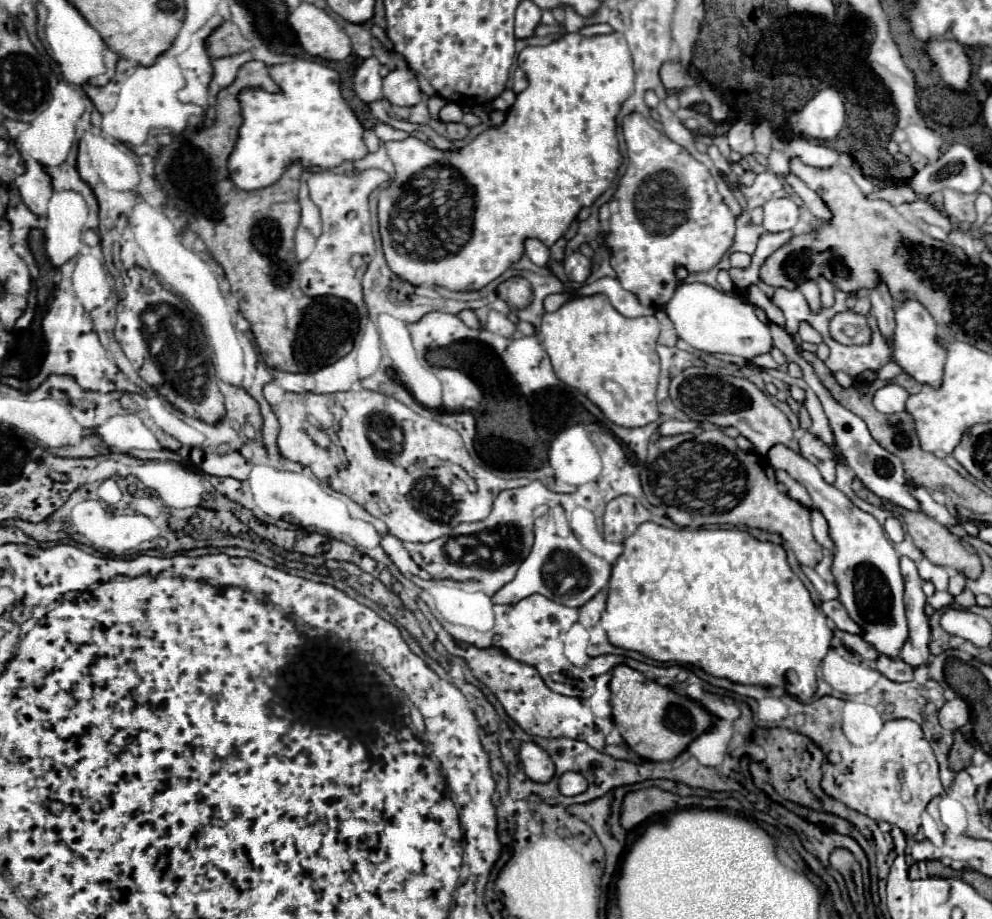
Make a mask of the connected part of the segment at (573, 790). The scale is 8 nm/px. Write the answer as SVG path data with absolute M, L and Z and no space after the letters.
M569 771L569 773L563 773L563 777L559 779L559 791L563 795L579 795L585 789L587 789L587 781L583 781L581 773Z

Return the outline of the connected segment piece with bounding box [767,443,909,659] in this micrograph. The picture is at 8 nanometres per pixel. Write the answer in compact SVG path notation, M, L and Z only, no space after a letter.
M773 445L767 451L767 461L773 469L785 469L795 481L799 481L811 495L813 509L817 509L827 519L829 537L835 545L831 571L839 589L839 601L845 605L849 617L861 627L863 641L873 645L881 655L897 659L907 641L909 629L903 605L899 555L889 543L883 527L875 517L853 505L845 493L839 493L839 489L825 483L815 465L785 445Z

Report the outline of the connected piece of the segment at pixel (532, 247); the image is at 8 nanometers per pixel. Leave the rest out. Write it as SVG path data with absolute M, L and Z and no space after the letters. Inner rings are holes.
M527 239L525 241L525 255L539 267L545 267L549 261L549 249L539 239Z

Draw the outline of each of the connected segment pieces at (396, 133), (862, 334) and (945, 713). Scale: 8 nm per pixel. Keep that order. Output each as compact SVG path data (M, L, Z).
M377 123L377 125L375 125L375 135L377 135L381 141L399 141L399 139L407 139L407 137L409 137L409 133L399 131L399 129L391 127L389 123Z
M853 311L837 313L831 319L829 333L841 345L861 345L861 343L867 343L871 337L867 327L867 317Z
M961 697L947 701L939 711L939 723L947 731L957 731L969 721L969 707Z

